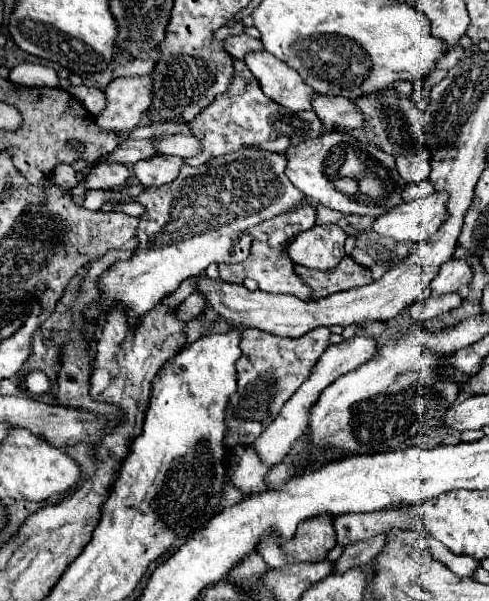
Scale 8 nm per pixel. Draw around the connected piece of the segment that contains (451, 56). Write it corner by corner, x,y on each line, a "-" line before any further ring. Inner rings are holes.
457,46
457,48
451,48
449,52
447,52
447,56
445,58
441,58
441,62
437,64
437,68
449,68
449,66
453,66
453,64
457,64
459,62
459,58
465,54
465,48
463,46

